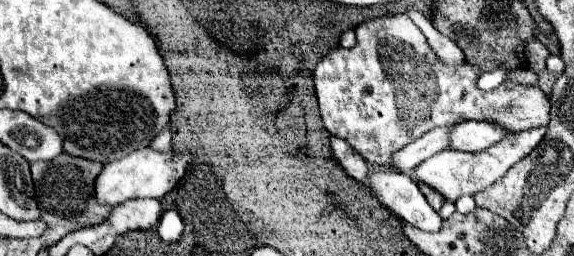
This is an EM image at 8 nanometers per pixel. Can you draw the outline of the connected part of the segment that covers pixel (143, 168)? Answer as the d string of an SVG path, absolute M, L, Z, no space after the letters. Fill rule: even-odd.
M143 147L143 149L131 151L129 155L117 159L117 161L111 161L103 167L101 177L95 183L95 195L99 197L99 201L111 203L111 205L119 205L119 203L125 203L125 201L137 199L137 197L161 199L185 175L191 159L193 159L193 155L189 151L183 153L173 147L169 151L157 151L153 147Z

